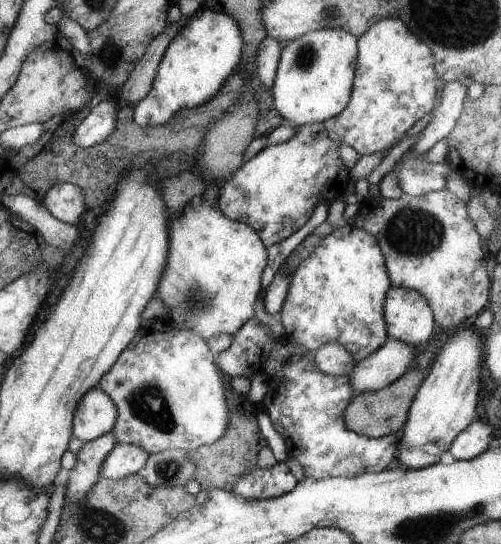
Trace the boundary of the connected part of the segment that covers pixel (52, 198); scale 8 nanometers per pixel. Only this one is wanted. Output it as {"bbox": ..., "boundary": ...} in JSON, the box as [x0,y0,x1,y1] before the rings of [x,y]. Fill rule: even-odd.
{"bbox":[43,184,86,225],"boundary":[[[55,184],[44,196],[43,205],[54,218],[76,225],[86,212],[84,198],[82,189],[75,184]]]}

